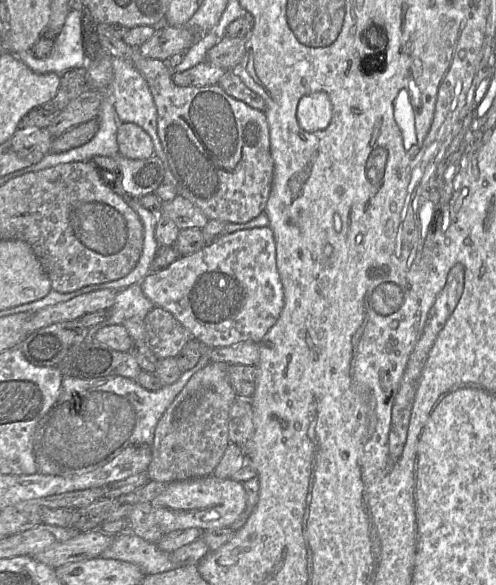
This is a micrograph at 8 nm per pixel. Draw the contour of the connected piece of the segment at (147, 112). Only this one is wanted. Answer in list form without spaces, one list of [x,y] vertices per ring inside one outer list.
[[[113,57],[112,67],[114,72],[113,80],[104,92],[112,97],[117,118],[121,123],[135,123],[148,133],[154,146],[153,155],[161,161],[164,169],[163,181],[169,183],[176,189],[177,181],[171,172],[166,155],[158,137],[157,109],[146,80],[131,63],[125,61],[123,58]]]

